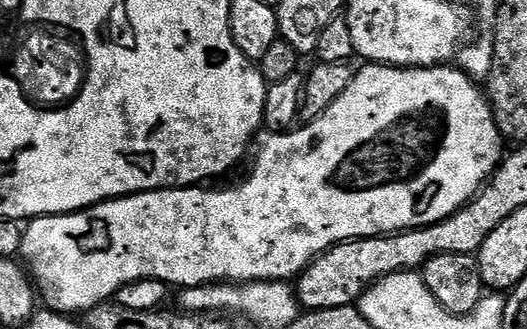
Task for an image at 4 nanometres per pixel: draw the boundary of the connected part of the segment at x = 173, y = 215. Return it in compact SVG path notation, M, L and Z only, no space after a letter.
M367 63L360 66L355 72L354 78L351 79L349 89L345 89L345 93L341 93L341 97L337 97L337 101L333 101L333 105L329 105L329 109L325 109L323 115L318 115L317 118L304 122L298 129L292 129L286 133L275 133L270 136L271 140L264 145L259 151L259 160L255 163L255 168L251 171L251 176L248 179L240 181L236 187L227 187L224 191L210 191L210 186L196 185L194 187L168 187L165 191L142 191L140 195L129 195L121 199L109 199L106 203L97 203L94 207L88 207L81 211L72 211L70 215L40 215L38 219L30 220L23 229L23 250L21 252L22 262L25 264L26 270L29 272L30 278L33 280L34 286L37 288L38 294L41 296L48 308L56 313L75 313L71 311L80 311L86 313L91 311L97 304L106 303L112 297L118 296L120 289L125 285L129 285L133 281L141 281L142 279L160 279L175 289L184 287L204 287L207 283L261 283L264 281L291 281L303 274L304 269L310 263L314 263L315 259L324 251L334 247L337 243L346 243L349 239L369 239L376 235L391 235L414 229L417 227L427 227L430 223L439 223L442 219L448 219L453 213L457 213L466 203L471 202L480 191L483 190L487 181L496 172L496 168L503 162L505 158L505 140L503 132L499 130L499 125L495 121L495 113L493 104L490 98L485 97L485 91L476 80L472 79L466 71L455 65L444 65L442 67L388 67L386 63Z

